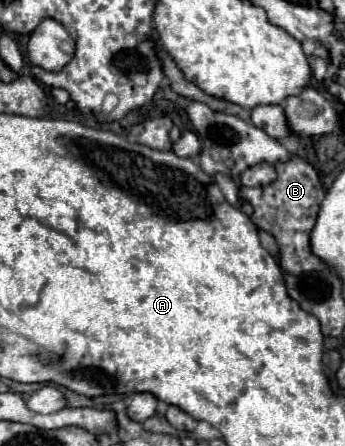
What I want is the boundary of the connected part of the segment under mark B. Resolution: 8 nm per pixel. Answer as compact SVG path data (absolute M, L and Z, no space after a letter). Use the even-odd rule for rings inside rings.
M291 157L289 161L275 163L277 179L271 185L265 187L241 187L239 189L239 205L243 201L249 201L253 205L251 221L257 225L257 229L267 231L275 237L279 251L281 251L281 269L285 273L309 273L309 271L325 271L327 265L311 253L309 235L315 225L319 205L325 197L325 191L321 187L317 171L303 161L301 157ZM295 247L297 247L297 259L295 259Z

